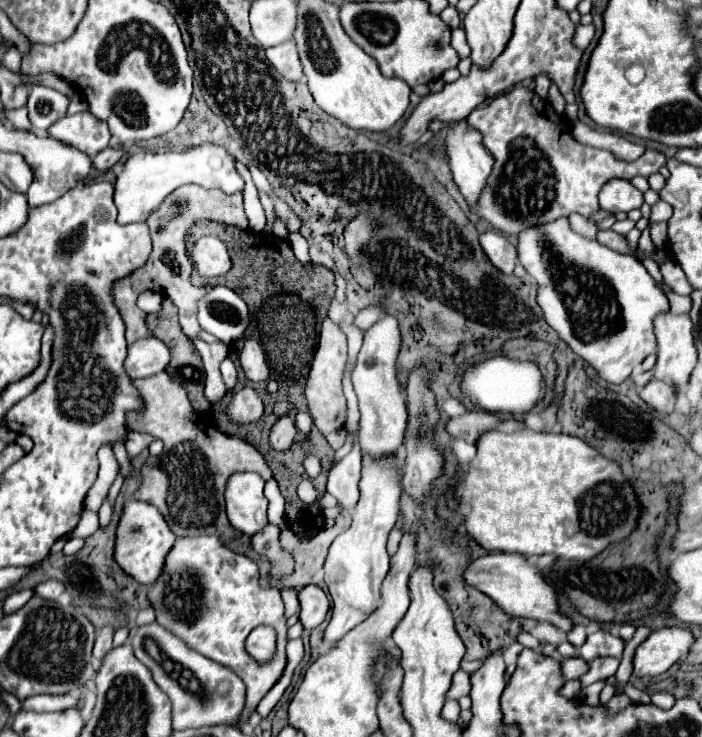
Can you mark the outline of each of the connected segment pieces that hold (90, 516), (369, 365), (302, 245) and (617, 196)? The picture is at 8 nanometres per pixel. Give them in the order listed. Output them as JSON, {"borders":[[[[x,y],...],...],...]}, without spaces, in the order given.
{"borders":[[[[84,509],[82,519],[80,519],[78,527],[70,533],[70,537],[82,537],[82,539],[86,539],[92,533],[96,533],[96,529],[98,529],[98,513],[94,513],[90,509]]],[[[386,313],[364,333],[364,343],[358,353],[356,369],[352,373],[354,391],[360,401],[360,433],[358,433],[360,447],[374,457],[398,453],[404,441],[406,405],[404,405],[404,393],[398,381],[398,371],[396,371],[400,343],[402,339],[400,339],[398,321],[396,317]]],[[[299,232],[290,234],[290,239],[292,239],[292,249],[294,249],[296,259],[298,259],[302,265],[308,265],[308,263],[310,263],[310,253],[308,253],[308,243],[306,243],[306,239],[304,239]]],[[[624,179],[608,181],[600,191],[600,207],[610,213],[628,213],[630,209],[638,209],[642,203],[642,193]]]]}

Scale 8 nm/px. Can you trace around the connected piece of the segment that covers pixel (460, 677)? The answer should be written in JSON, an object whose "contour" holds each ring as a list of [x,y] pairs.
{"contour":[[[456,671],[452,677],[452,685],[448,689],[448,697],[446,699],[458,699],[462,695],[470,693],[470,677],[464,671]]]}

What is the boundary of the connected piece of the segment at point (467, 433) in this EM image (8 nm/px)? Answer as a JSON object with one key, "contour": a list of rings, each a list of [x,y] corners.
{"contour":[[[472,411],[462,419],[460,417],[450,419],[448,431],[458,439],[466,439],[468,443],[476,445],[478,437],[482,433],[488,433],[488,431],[496,429],[498,423],[500,423],[500,419],[492,413],[488,413],[488,411]]]}

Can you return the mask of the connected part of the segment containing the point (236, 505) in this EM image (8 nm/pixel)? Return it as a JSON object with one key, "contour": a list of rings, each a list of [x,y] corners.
{"contour":[[[234,473],[226,485],[228,519],[238,531],[250,537],[268,525],[268,499],[262,491],[264,479],[258,473]]]}

